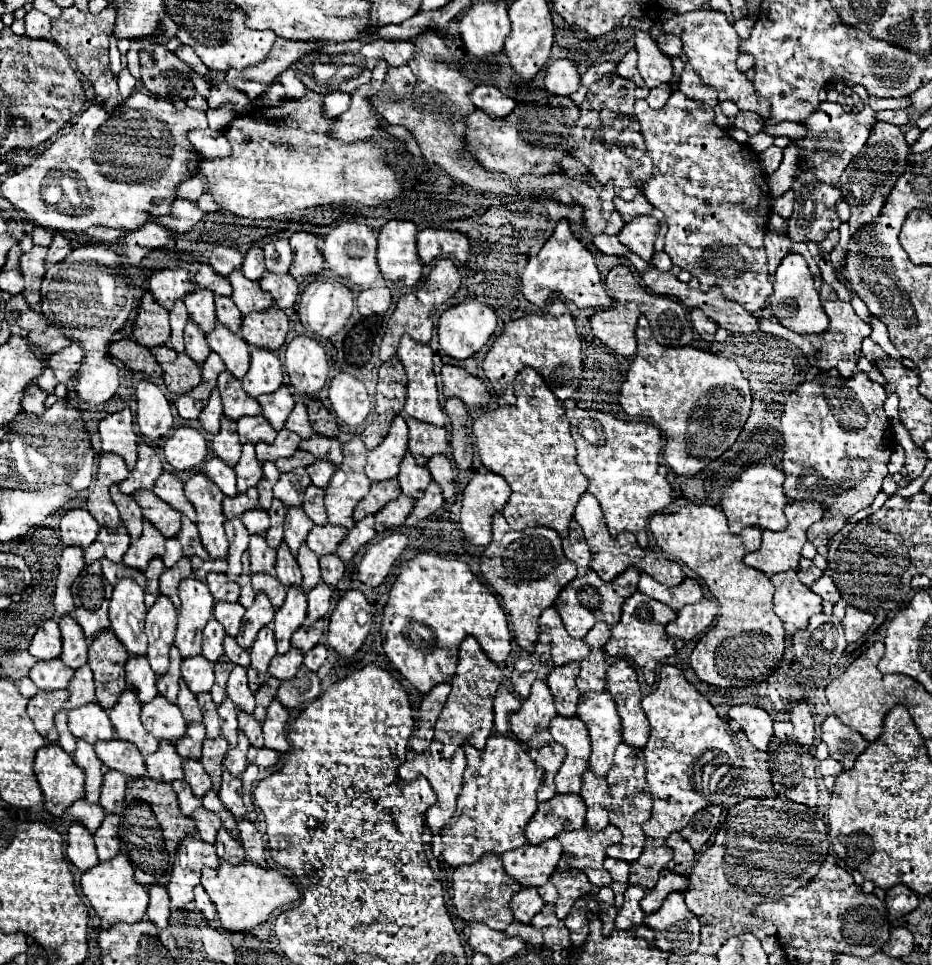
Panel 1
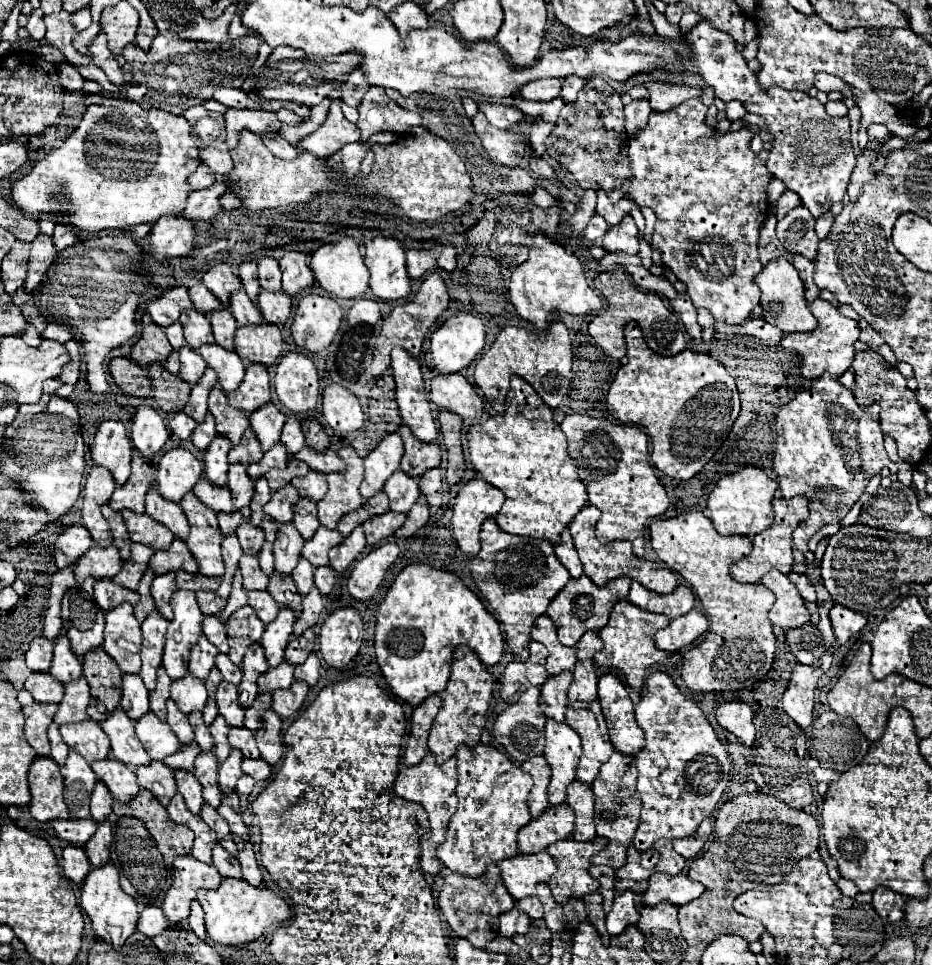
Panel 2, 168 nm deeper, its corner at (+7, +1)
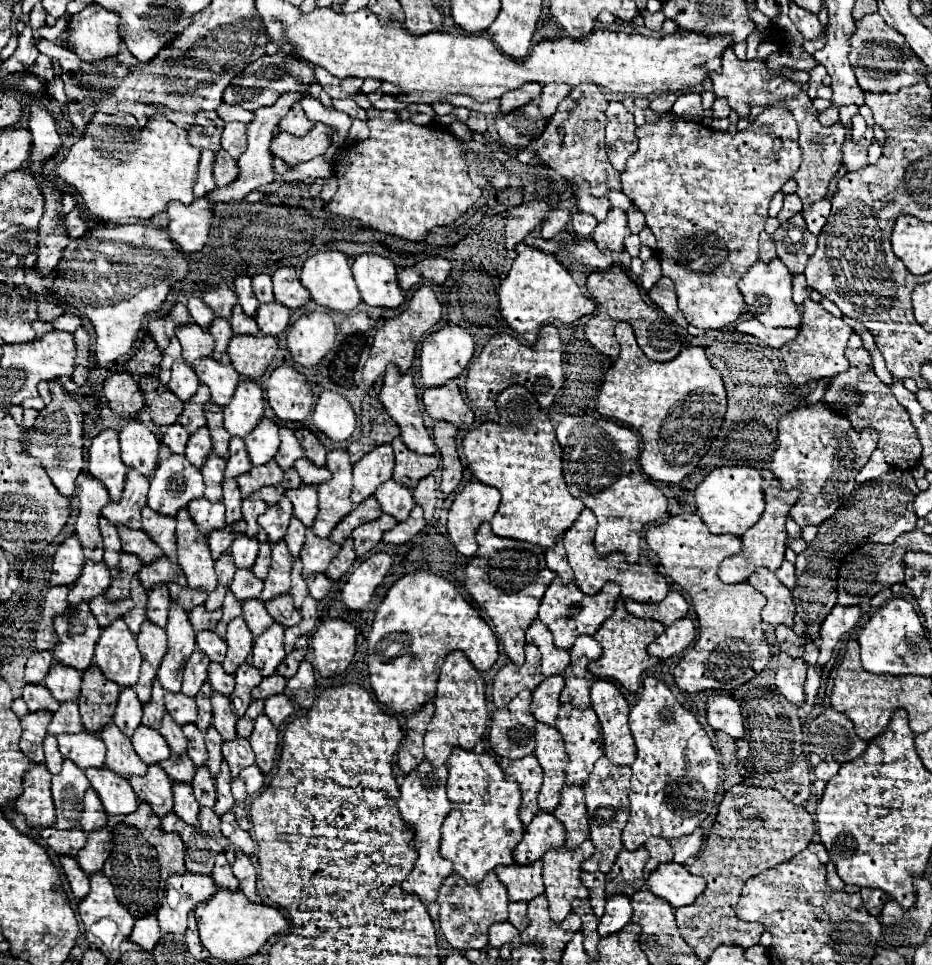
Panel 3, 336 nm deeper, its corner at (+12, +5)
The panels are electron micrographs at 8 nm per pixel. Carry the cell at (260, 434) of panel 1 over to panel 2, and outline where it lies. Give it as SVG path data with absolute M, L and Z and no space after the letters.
M248 428L240 440L240 444L236 444L230 454L228 454L228 464L254 464L262 458L262 450L260 444L254 436L254 432Z

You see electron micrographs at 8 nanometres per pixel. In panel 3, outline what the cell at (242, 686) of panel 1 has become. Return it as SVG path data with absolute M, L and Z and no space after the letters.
M213 692L211 706L213 706L213 726L219 730L221 738L223 740L235 740L237 738L237 730L235 730L237 716L231 710L229 696Z

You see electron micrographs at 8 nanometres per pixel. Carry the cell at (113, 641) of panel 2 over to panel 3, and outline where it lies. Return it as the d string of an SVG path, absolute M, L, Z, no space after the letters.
M123 618L113 620L101 630L93 662L109 680L121 686L133 686L137 682L141 654L137 650L135 636L131 634Z

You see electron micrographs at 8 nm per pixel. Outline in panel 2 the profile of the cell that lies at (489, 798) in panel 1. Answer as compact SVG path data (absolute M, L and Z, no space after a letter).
M478 744L476 748L460 746L458 760L458 810L450 820L446 842L438 846L442 864L462 876L478 878L490 864L518 854L516 834L532 818L528 812L528 794L532 790L530 774L522 772L506 752Z

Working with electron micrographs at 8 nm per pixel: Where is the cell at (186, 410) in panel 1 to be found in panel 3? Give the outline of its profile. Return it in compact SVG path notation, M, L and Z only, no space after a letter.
M179 422L165 426L163 442L169 446L171 452L175 452L175 454L183 454L183 452L185 452L187 438L189 438L189 434L187 434L187 430L185 430Z

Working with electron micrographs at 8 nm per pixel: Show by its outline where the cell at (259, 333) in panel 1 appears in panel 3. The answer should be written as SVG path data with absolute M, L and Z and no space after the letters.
M235 334L229 340L227 354L231 356L231 364L235 370L251 380L259 380L269 362L277 352L277 338L275 336L251 336L251 334Z

